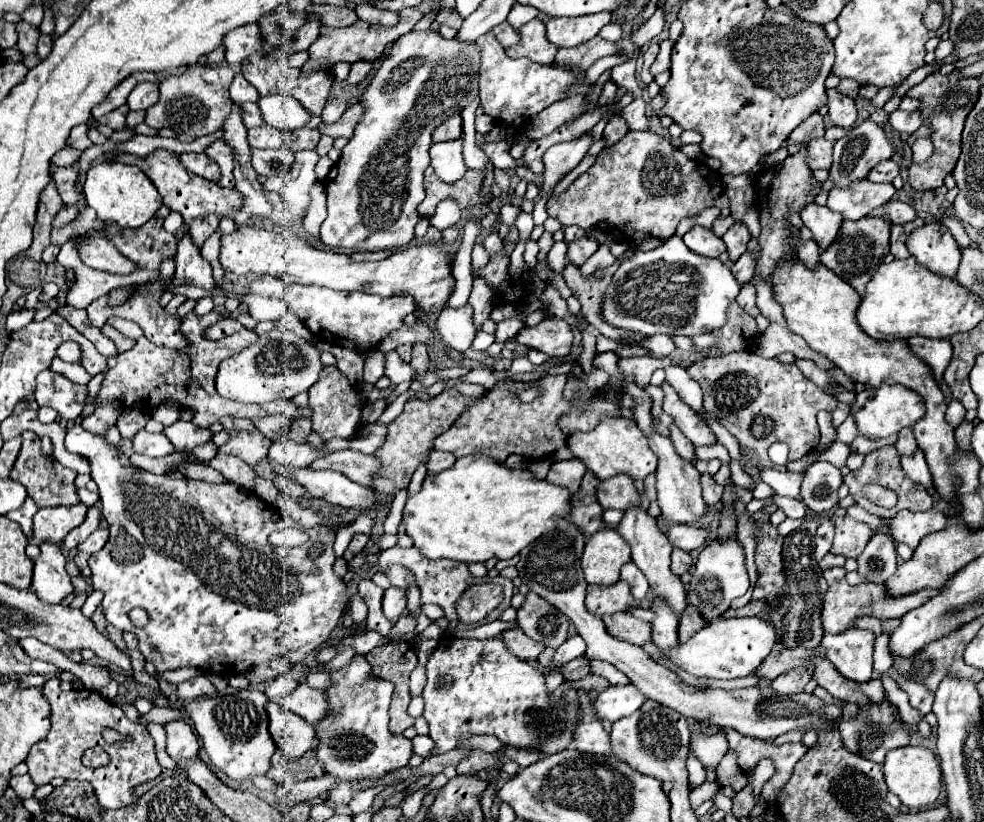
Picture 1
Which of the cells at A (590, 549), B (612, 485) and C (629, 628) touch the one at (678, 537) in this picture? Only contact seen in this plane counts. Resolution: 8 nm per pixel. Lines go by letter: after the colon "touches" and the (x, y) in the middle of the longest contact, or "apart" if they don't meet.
A: apart
B: apart
C: apart

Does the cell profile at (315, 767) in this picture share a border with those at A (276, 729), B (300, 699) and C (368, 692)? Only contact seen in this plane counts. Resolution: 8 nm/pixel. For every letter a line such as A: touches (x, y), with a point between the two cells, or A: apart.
A: touches (296, 757)
B: apart
C: touches (319, 760)

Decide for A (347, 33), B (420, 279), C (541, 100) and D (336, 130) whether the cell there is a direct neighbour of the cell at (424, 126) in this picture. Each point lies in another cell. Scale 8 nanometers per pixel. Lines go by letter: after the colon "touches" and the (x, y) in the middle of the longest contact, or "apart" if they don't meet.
A: touches (401, 36)
B: touches (337, 250)
C: touches (479, 70)
D: touches (359, 120)

